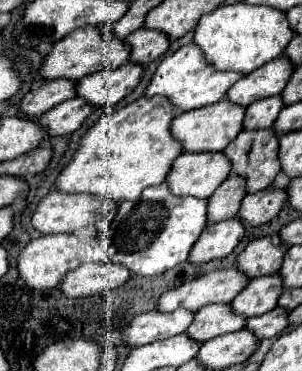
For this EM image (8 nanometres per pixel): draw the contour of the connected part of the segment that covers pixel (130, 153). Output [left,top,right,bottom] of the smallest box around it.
[57,96,183,200]

